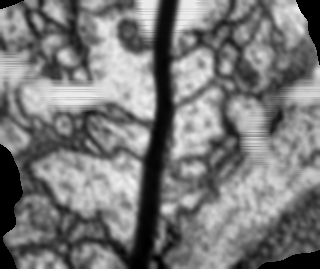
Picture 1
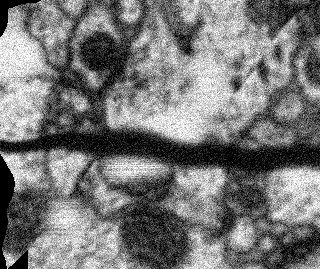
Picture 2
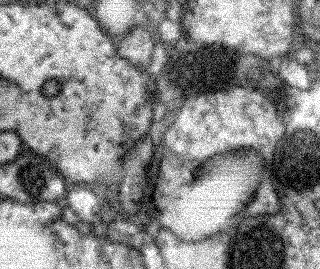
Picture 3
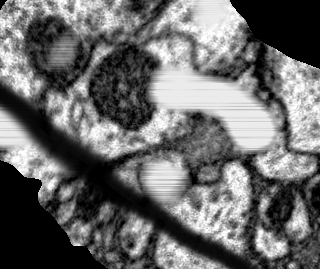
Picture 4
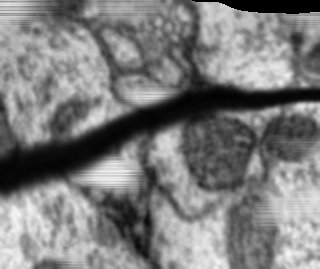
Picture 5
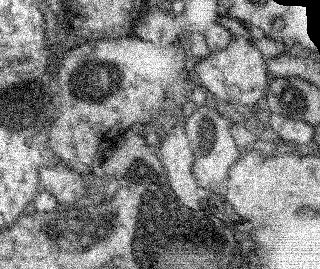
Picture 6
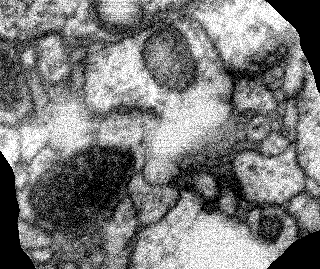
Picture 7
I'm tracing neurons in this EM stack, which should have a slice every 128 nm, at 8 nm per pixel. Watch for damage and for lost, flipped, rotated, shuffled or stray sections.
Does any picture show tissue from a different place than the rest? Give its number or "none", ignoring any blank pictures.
1

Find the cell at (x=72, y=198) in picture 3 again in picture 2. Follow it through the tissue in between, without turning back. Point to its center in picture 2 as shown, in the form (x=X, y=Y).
(x=75, y=100)

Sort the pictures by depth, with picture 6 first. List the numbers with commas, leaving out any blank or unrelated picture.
6, 7, 4, 5, 3, 2

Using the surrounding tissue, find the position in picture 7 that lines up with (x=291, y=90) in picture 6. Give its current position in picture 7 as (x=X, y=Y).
(x=276, y=229)

